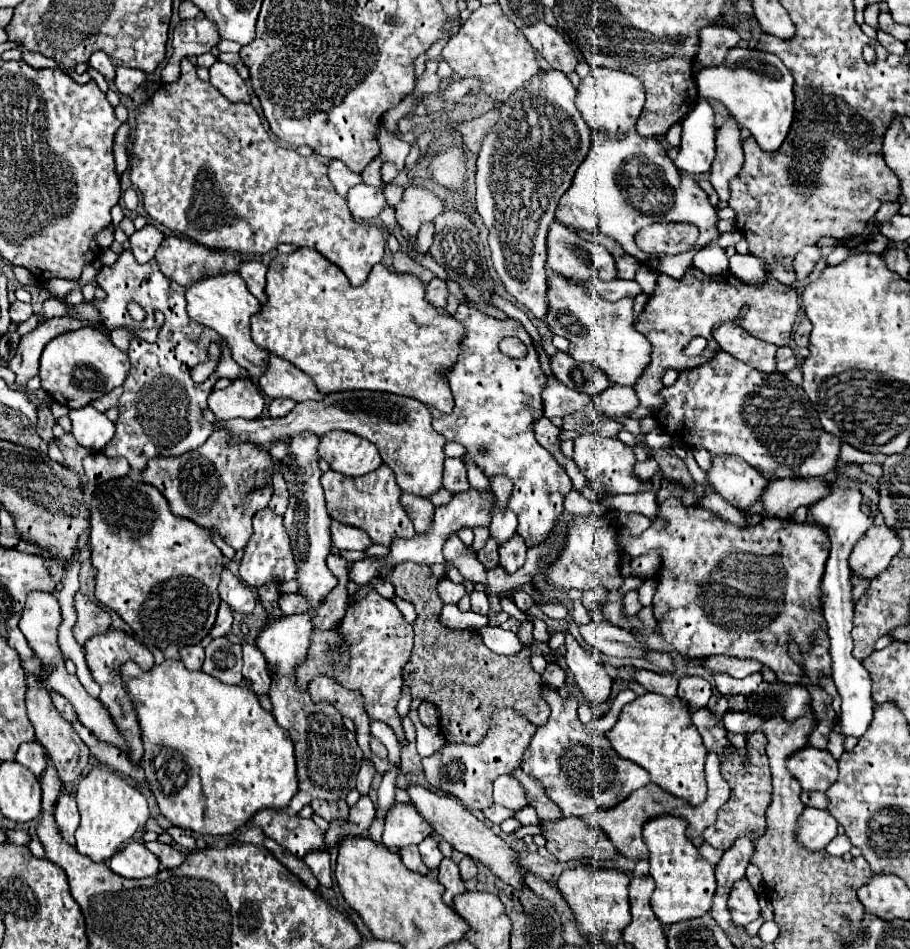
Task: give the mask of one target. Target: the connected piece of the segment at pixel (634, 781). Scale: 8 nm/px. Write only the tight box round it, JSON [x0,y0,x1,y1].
[522,685,650,817]

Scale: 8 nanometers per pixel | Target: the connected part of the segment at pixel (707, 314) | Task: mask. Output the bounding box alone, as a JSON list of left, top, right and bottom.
[632,269,800,419]

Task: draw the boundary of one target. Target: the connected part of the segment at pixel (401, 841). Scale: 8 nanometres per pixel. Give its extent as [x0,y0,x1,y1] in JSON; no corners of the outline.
[382,803,432,849]

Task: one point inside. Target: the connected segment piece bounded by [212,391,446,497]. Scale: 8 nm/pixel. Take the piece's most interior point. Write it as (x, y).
(401, 427)

